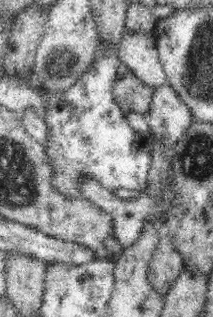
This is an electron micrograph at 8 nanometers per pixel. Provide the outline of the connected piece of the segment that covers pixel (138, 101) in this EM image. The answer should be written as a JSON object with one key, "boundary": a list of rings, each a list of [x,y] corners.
{"boundary":[[[124,62],[118,63],[113,94],[125,114],[136,112],[147,116],[154,92],[155,89],[142,84]]]}

